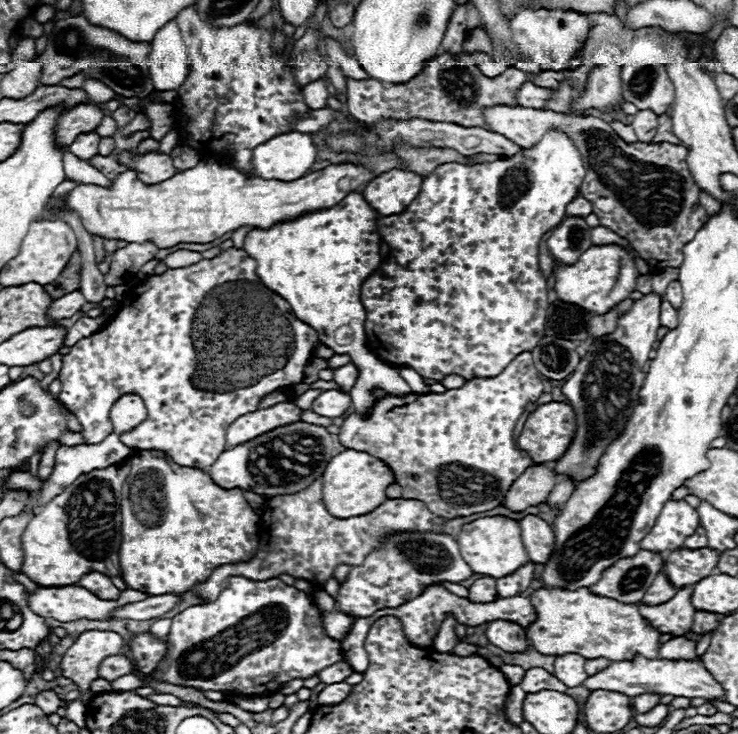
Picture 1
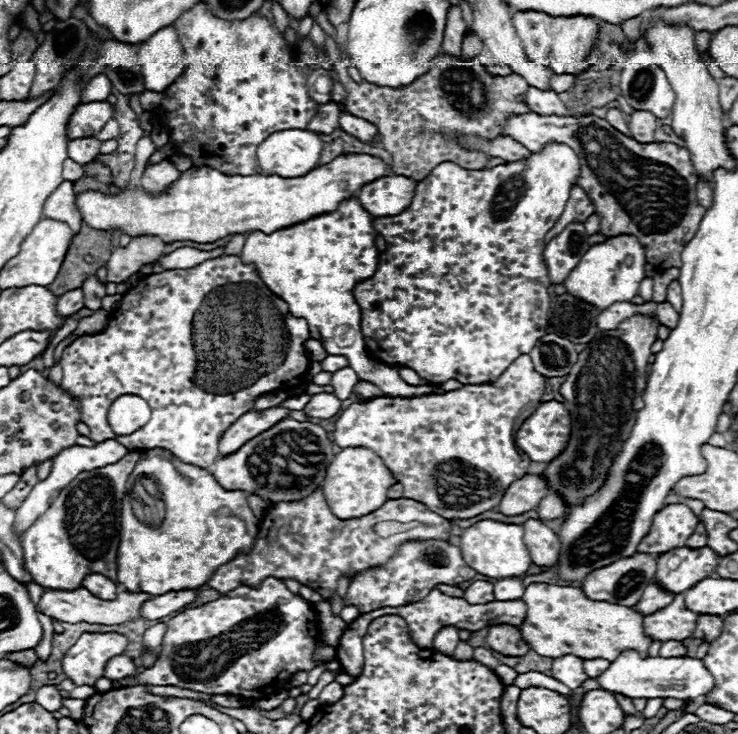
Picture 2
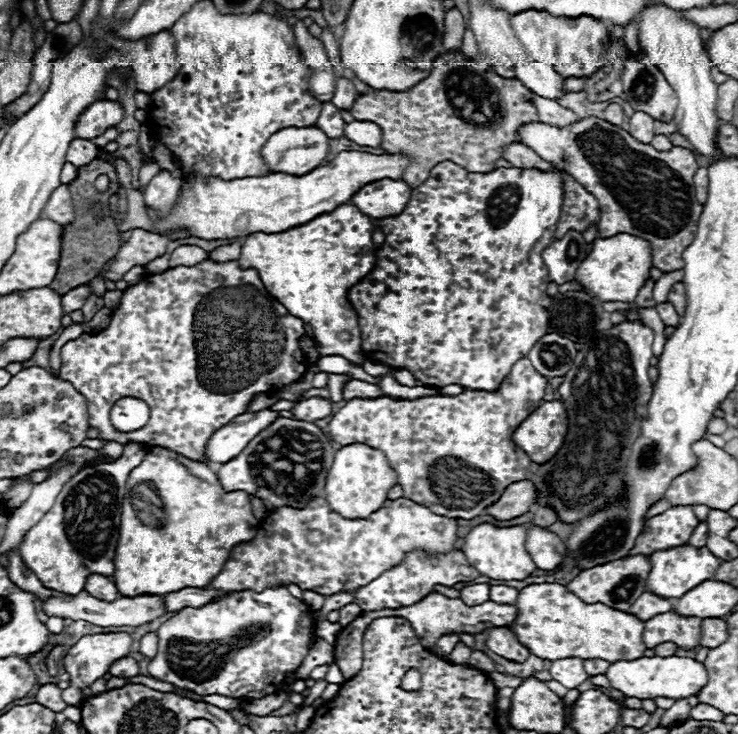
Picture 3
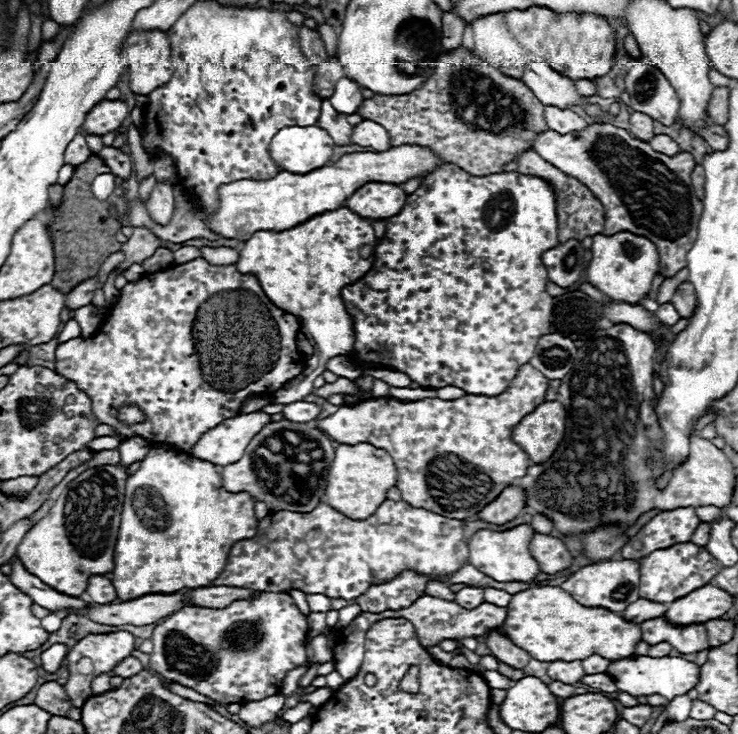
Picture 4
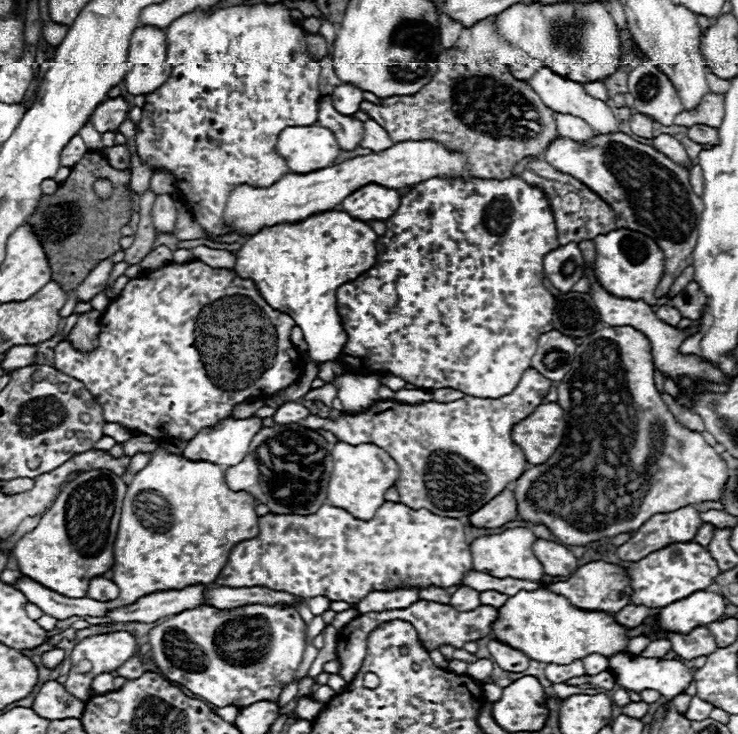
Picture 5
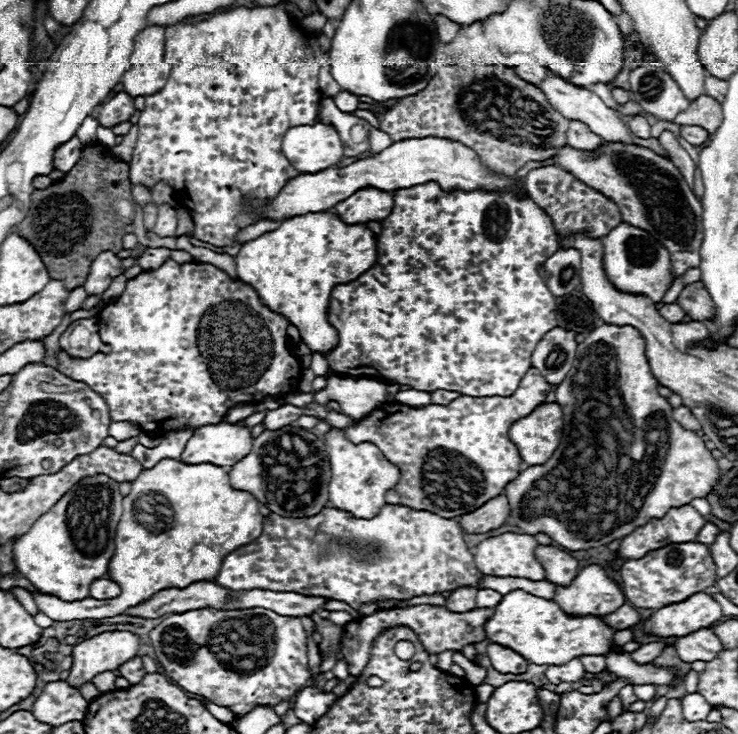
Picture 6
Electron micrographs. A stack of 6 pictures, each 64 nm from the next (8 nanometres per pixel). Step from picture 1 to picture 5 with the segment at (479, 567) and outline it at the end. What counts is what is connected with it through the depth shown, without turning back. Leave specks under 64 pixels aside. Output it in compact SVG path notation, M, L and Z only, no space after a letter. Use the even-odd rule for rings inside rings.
M528 526L522 528L512 528L502 534L488 534L480 536L470 544L470 554L472 554L472 566L478 572L486 572L494 578L516 578L516 580L532 580L538 582L544 576L542 564L532 552L536 536Z

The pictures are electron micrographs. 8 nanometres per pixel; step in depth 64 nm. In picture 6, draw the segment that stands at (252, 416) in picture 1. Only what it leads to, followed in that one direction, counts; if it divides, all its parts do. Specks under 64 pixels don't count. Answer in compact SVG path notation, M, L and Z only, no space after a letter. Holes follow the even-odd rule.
M208 424L202 426L188 440L180 460L186 464L218 464L234 466L238 460L250 454L252 448L252 428L242 424Z

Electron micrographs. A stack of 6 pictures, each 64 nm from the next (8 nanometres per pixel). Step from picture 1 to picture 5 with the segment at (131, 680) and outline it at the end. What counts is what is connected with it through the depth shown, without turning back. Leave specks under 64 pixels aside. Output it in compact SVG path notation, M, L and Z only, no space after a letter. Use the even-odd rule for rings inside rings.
M202 604L198 608L168 616L162 624L152 628L150 646L154 666L170 682L188 688L218 708L230 704L246 708L260 700L276 700L282 694L282 688L292 680L294 670L300 666L306 650L306 622L292 606L280 608L268 604L248 604L232 610L218 610Z

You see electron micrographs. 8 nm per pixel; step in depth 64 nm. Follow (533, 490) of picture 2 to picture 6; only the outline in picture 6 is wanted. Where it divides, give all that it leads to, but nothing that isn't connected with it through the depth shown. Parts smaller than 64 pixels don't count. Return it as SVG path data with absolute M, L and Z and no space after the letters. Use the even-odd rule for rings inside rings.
M506 494L496 496L494 500L488 500L482 508L460 516L458 524L462 524L464 532L470 534L482 534L482 532L490 532L494 528L500 528L510 516L510 504Z

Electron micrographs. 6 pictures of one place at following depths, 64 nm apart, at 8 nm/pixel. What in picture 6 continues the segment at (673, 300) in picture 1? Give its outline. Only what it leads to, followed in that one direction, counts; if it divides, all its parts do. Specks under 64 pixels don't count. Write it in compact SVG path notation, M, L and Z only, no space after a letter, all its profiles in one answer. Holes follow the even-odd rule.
M702 282L688 284L688 286L680 292L676 304L678 304L678 306L686 312L686 316L692 318L692 320L704 322L704 320L710 320L710 318L714 316L714 302L712 302L712 298L710 298L710 294L708 294L708 290L704 288Z

